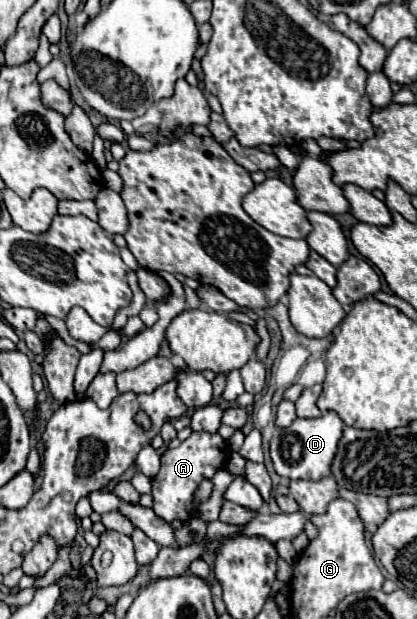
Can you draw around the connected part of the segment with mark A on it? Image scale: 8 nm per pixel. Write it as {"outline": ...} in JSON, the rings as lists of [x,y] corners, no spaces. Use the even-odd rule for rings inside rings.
{"outline":[[[192,432],[180,446],[168,448],[162,454],[160,472],[152,478],[152,498],[154,498],[154,512],[166,520],[186,520],[194,506],[194,492],[198,490],[202,480],[210,480],[216,470],[226,464],[226,440],[220,434],[198,434]]]}

